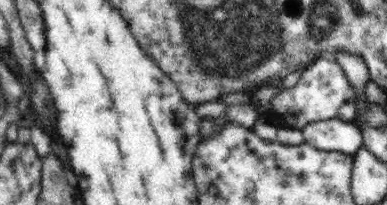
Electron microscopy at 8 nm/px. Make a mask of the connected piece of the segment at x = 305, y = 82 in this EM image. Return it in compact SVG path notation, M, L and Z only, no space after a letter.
M320 57L310 66L306 66L293 88L282 91L270 100L268 119L277 127L301 131L310 122L337 118L338 108L344 102L352 101L354 98L356 98L356 93L338 61Z

